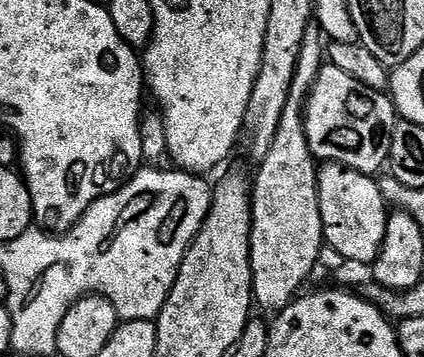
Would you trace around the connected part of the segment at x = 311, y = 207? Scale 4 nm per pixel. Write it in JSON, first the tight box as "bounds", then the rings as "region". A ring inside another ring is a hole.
{"bounds":[250,24,328,312],"region":[[[311,24],[300,48],[300,60],[296,64],[296,76],[292,76],[292,92],[288,92],[288,104],[284,104],[284,116],[280,116],[280,128],[276,128],[276,140],[268,148],[268,156],[257,163],[258,175],[252,178],[250,207],[252,208],[252,232],[250,233],[250,267],[254,285],[253,301],[262,310],[277,312],[289,306],[299,297],[302,285],[310,278],[314,265],[319,265],[324,254],[322,217],[318,199],[319,163],[308,144],[306,135],[306,101],[320,76],[328,50],[324,45],[324,35],[317,25]]]}

